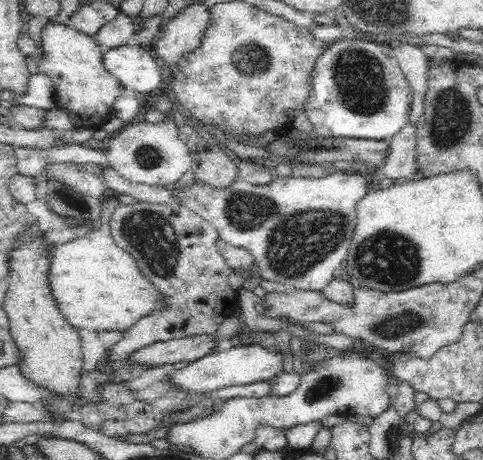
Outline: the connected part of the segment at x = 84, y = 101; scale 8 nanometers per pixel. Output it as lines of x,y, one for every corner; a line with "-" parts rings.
46,24
41,32
41,58
38,68
55,83
55,104
76,128
95,129
110,118
115,100
127,91
104,65
103,52
93,37
71,26

